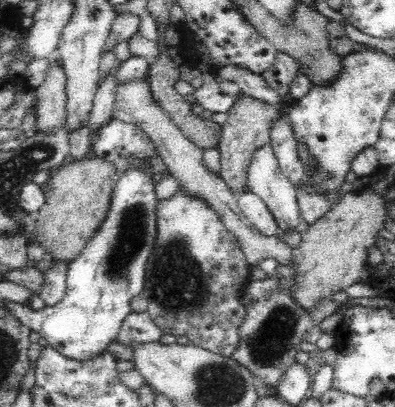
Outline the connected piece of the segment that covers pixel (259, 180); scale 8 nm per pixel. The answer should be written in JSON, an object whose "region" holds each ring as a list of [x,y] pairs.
{"region":[[[270,143],[262,144],[251,155],[250,165],[247,169],[247,187],[248,191],[258,195],[264,201],[268,210],[272,212],[276,222],[278,222],[279,234],[286,230],[294,230],[300,223],[301,218],[298,214],[299,207],[296,194],[297,186],[282,173],[279,161]]]}

